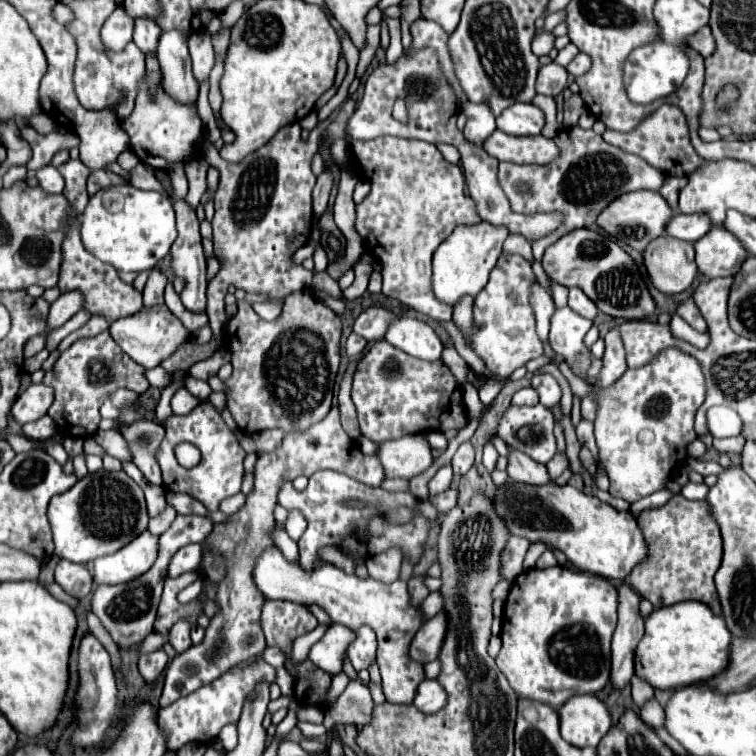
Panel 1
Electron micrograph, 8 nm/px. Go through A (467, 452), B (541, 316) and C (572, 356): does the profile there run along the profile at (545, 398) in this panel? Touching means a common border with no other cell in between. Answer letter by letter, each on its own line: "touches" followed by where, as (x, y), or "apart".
A: apart
B: apart
C: apart

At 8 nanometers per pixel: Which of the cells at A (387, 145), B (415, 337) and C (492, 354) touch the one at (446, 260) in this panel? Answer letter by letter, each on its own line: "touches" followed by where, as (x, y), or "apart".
A: touches (431, 263)
B: apart
C: touches (489, 276)

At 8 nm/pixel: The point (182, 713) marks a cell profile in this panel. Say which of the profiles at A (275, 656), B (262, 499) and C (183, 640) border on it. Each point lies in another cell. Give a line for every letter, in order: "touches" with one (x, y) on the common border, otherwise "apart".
A: touches (269, 663)
B: touches (196, 690)
C: apart

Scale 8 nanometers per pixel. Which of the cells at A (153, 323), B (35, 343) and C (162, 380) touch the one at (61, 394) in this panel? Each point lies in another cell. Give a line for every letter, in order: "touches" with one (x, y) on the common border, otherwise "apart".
A: touches (124, 351)
B: apart
C: touches (145, 377)

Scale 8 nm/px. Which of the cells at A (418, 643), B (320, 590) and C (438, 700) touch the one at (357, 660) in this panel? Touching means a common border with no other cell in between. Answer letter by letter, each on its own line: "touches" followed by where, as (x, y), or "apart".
A: apart
B: touches (374, 633)
C: apart

